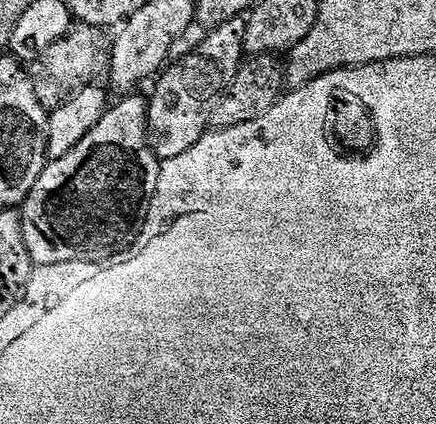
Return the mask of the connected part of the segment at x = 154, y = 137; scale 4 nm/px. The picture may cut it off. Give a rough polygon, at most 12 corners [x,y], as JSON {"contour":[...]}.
{"contour":[[247,19],[210,28],[145,103],[160,160],[201,141],[245,62]]}

